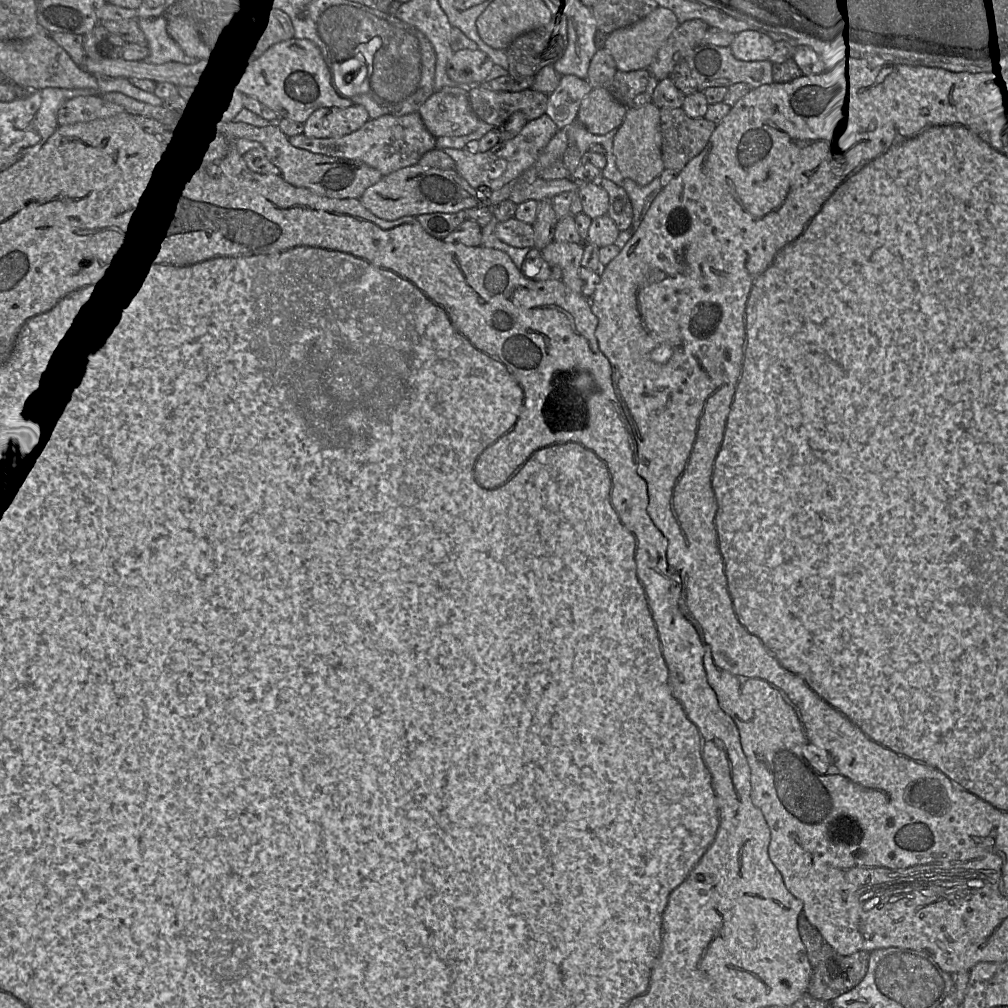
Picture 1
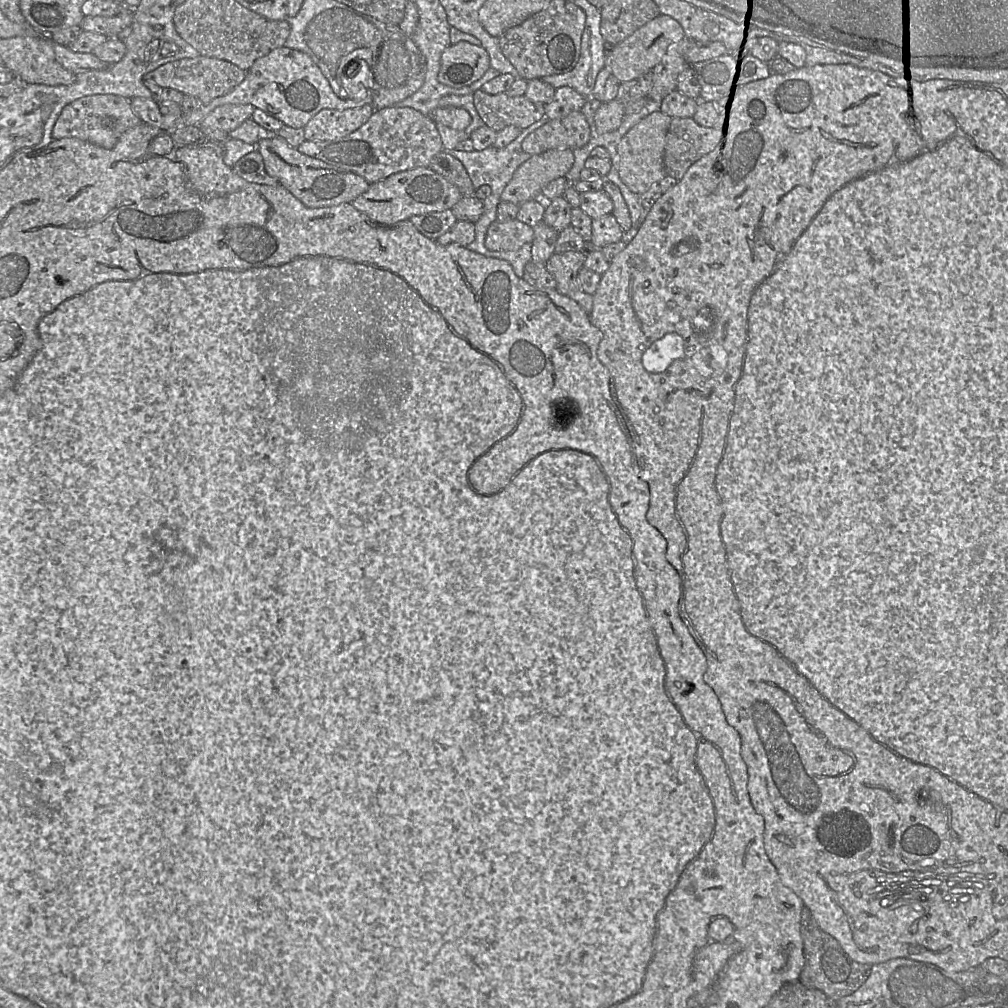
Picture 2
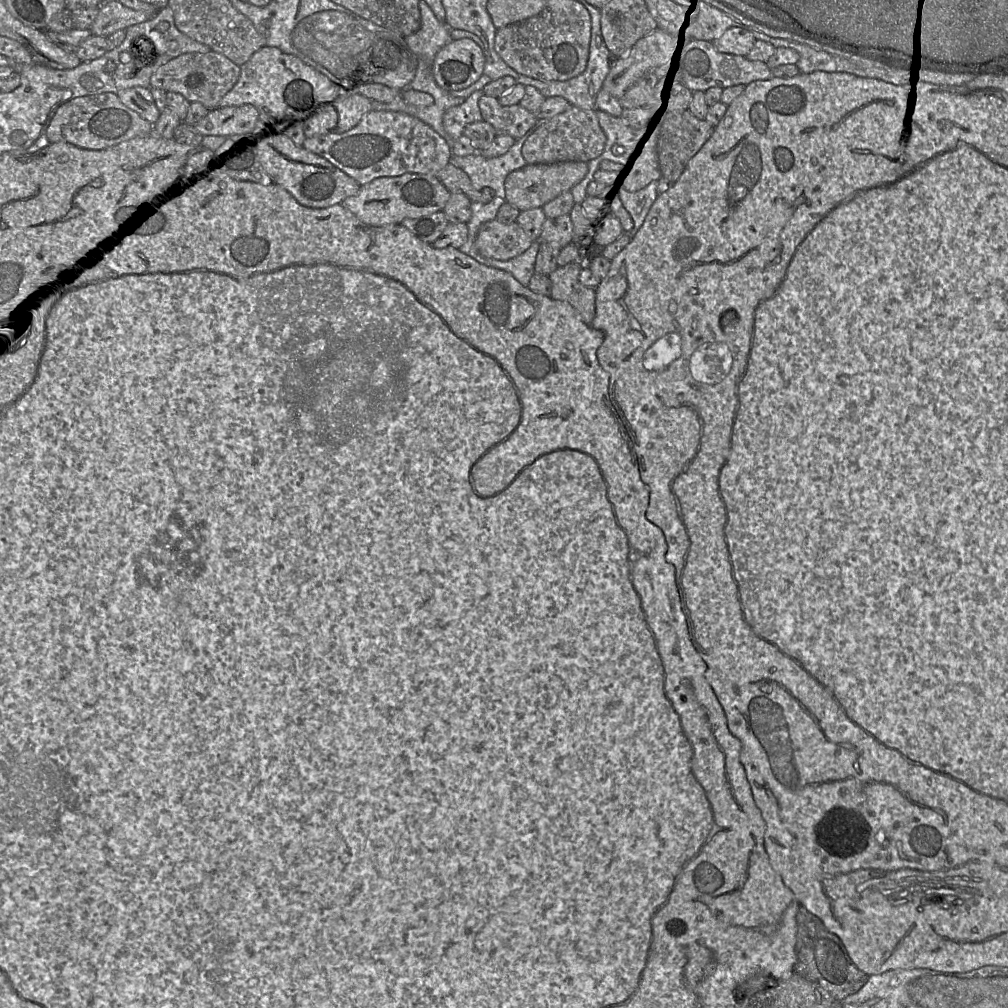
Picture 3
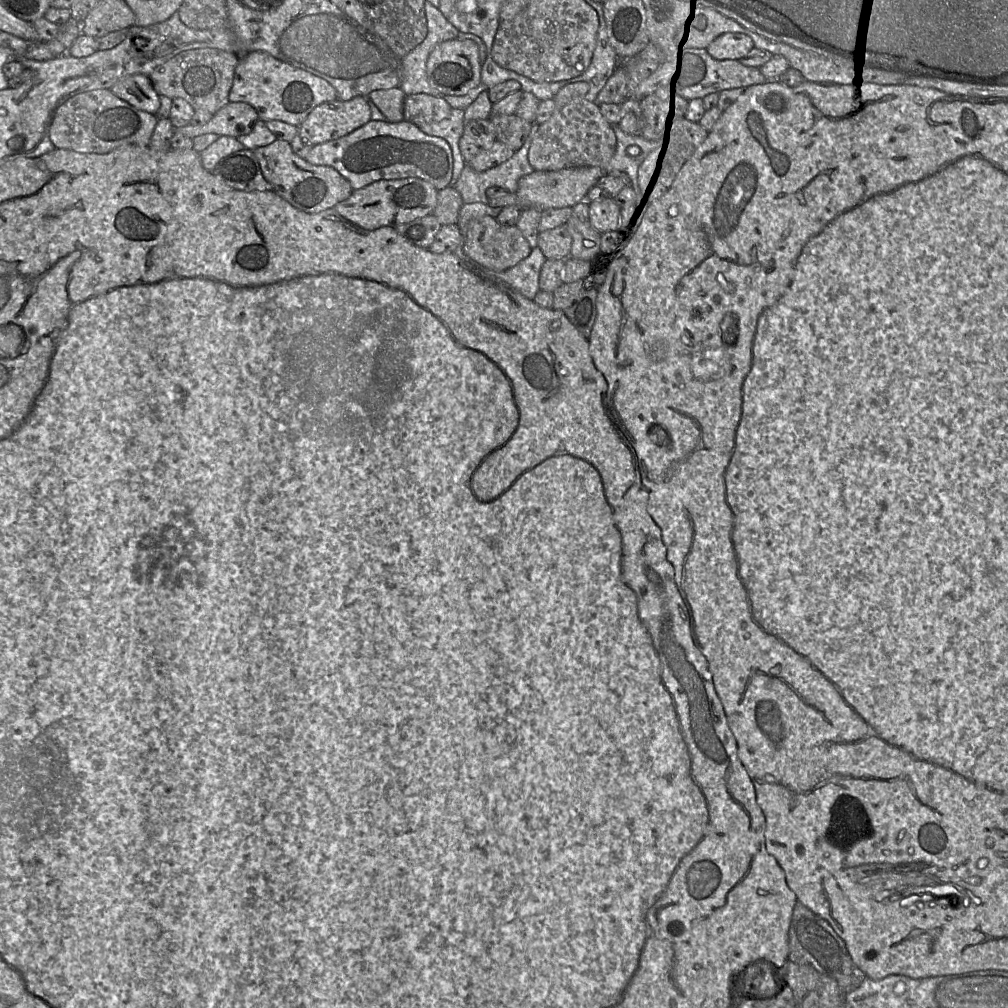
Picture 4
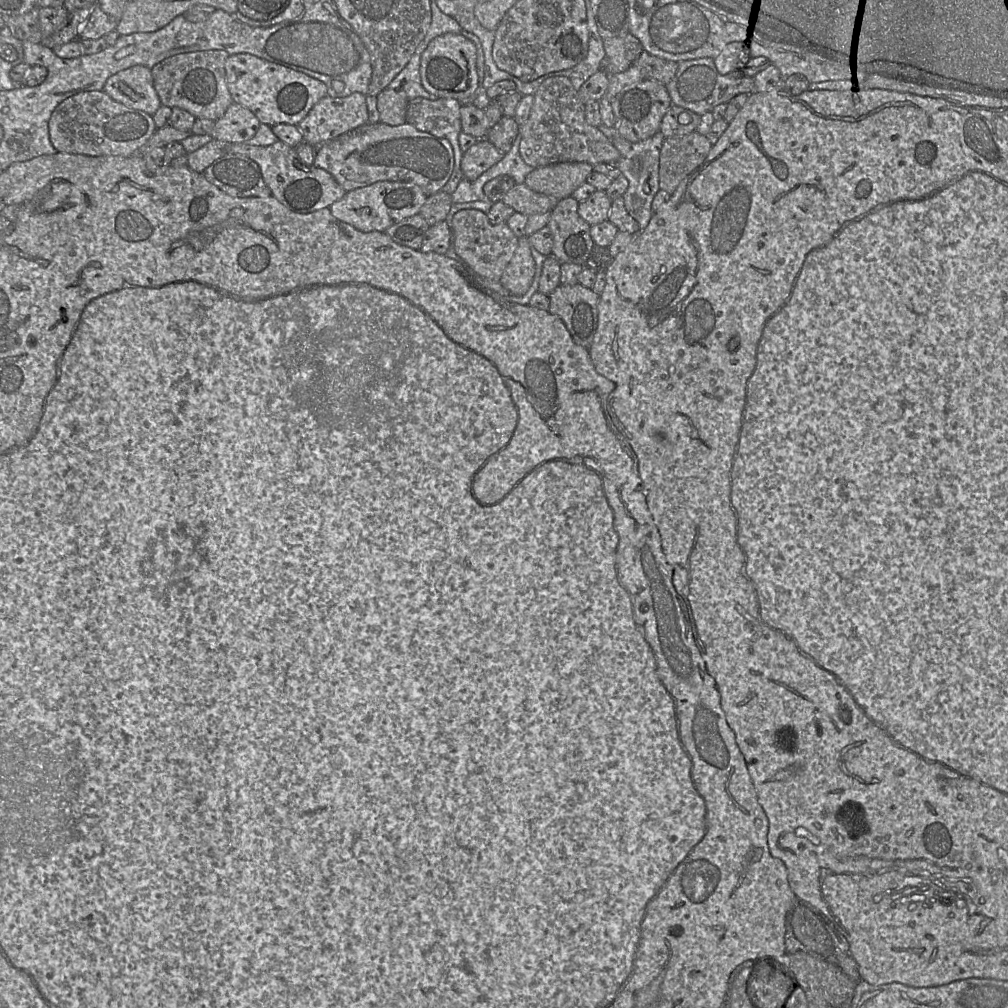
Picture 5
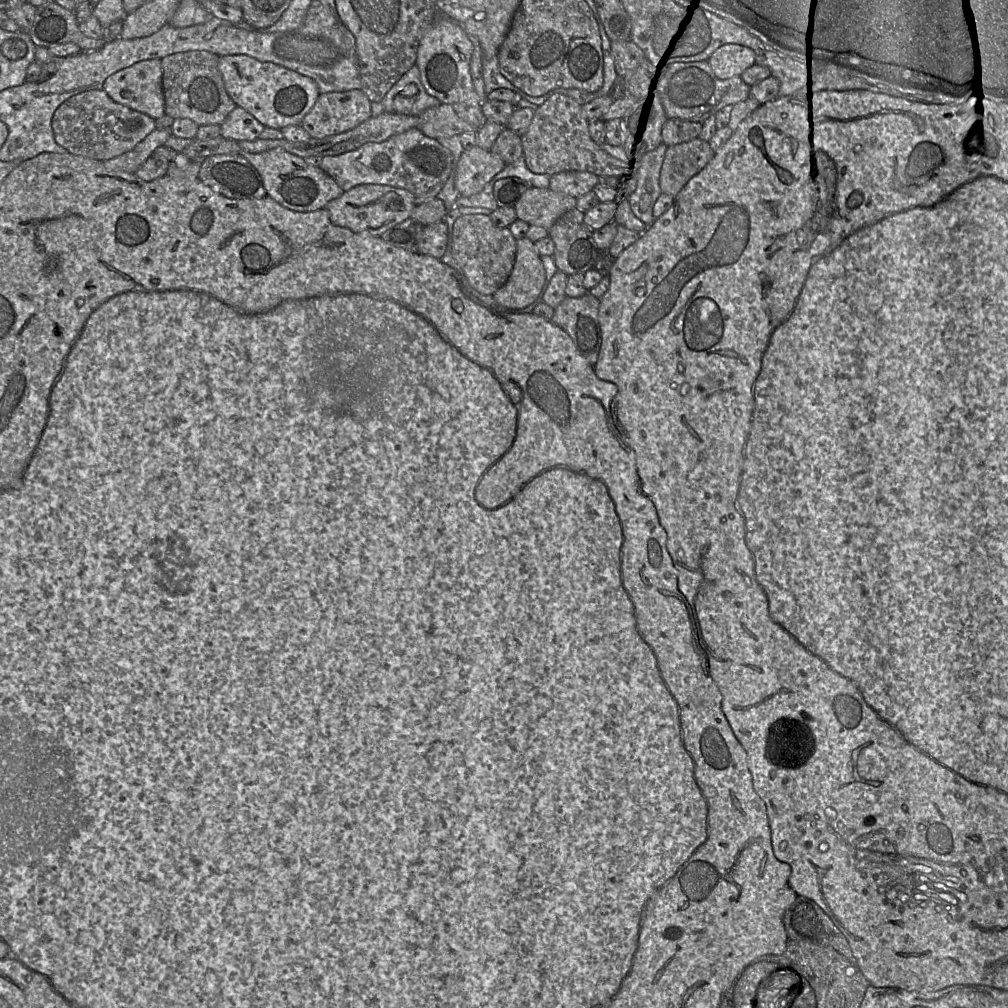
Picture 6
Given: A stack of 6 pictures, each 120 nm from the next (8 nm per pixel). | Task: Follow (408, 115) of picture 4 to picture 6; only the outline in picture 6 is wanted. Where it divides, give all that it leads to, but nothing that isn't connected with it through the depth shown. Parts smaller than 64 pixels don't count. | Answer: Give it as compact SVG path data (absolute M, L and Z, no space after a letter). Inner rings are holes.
M440 104L423 111L419 116L418 129L433 139L449 138L463 133L477 133L477 128L460 118L453 105Z

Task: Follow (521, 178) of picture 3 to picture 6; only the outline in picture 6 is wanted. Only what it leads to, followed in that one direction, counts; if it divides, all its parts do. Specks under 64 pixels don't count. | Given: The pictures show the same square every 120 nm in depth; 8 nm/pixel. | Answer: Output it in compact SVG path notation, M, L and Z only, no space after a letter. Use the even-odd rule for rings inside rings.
M563 171L550 176L549 189L577 198L593 190L598 179L588 171Z

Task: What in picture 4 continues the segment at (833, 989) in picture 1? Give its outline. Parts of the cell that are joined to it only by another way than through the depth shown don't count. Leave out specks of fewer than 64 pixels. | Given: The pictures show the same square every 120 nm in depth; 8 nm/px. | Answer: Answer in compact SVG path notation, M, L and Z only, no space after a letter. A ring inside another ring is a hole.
M798 901L793 908L788 941L788 960L811 966L819 973L834 979L844 993L856 989L866 978L864 972L852 961L844 941L831 925Z

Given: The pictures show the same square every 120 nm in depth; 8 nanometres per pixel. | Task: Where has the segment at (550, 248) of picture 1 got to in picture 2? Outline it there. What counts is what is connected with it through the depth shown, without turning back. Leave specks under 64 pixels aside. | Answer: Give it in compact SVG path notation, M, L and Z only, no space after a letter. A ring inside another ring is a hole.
M555 252L545 265L556 280L556 290L576 301L589 315L593 309L593 296L584 292L578 283L578 273L584 267L585 259L586 252Z

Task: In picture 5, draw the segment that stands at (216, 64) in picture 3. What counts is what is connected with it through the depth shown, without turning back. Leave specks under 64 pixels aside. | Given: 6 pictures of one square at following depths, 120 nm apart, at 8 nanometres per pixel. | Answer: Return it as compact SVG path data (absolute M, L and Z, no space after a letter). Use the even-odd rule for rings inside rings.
M204 50L176 54L157 63L151 68L155 90L164 106L187 110L196 118L213 121L221 118L234 102L226 82L225 61L229 54L224 50Z

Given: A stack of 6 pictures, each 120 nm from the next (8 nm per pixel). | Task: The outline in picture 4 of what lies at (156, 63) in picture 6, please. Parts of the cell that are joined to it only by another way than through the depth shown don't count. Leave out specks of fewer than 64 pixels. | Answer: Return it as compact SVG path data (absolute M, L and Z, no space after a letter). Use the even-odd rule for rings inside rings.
M144 74L127 76L116 82L110 90L118 98L150 114L156 114L160 108L160 96Z

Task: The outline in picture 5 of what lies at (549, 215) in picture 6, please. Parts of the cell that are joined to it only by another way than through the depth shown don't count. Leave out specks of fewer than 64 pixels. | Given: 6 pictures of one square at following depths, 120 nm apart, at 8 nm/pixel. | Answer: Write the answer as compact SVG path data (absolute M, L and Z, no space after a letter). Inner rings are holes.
M516 184L502 199L503 203L526 216L551 212L558 201L531 190L525 184Z

